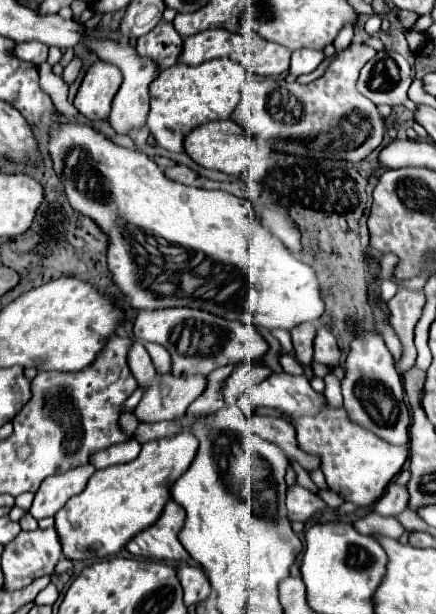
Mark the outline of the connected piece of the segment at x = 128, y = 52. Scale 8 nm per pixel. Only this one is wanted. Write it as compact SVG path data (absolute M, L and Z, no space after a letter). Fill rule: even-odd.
M88 41L90 49L96 51L96 55L102 59L102 61L108 61L108 63L114 63L116 67L120 67L122 75L124 75L124 83L120 87L120 91L116 93L114 101L112 101L112 111L110 111L110 125L112 129L118 133L118 135L128 135L132 129L138 129L144 125L146 121L146 115L148 115L148 83L156 79L158 71L156 71L156 65L150 61L150 59L142 59L136 55L134 47L132 45L120 45L116 41Z

